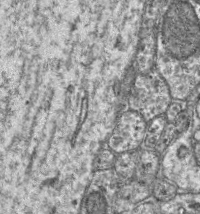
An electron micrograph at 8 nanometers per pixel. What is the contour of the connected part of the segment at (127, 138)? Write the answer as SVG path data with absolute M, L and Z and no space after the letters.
M124 109L117 120L116 126L106 142L116 155L143 148L148 123L137 112Z

